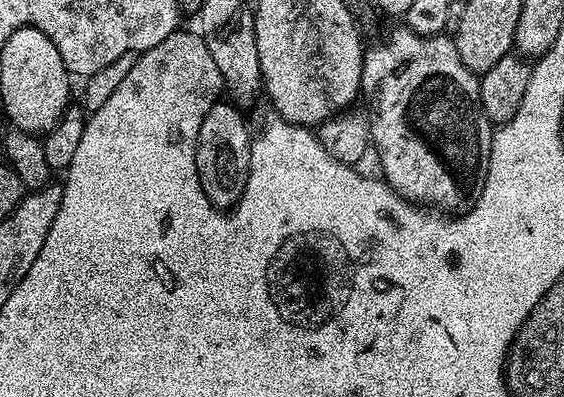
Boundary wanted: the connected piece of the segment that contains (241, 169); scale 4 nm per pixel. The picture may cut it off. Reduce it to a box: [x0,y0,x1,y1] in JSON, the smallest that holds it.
[195,103,252,211]

